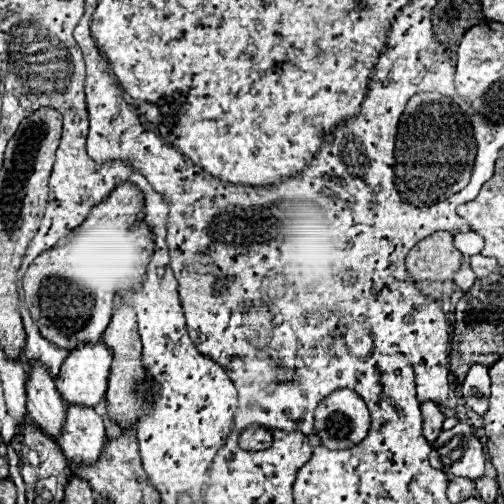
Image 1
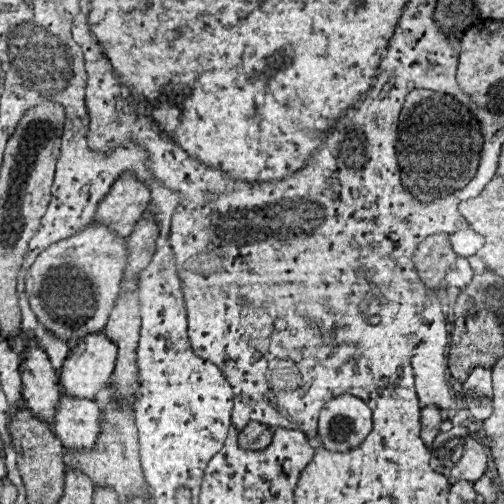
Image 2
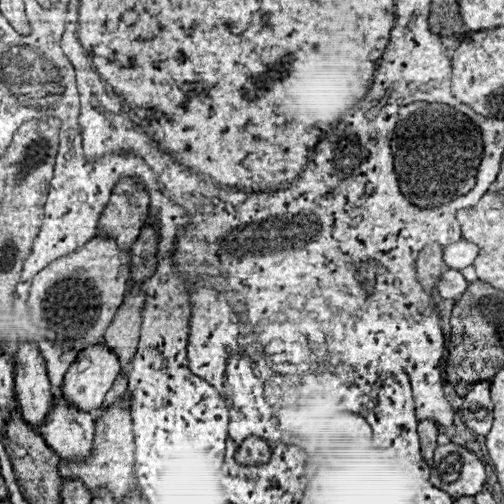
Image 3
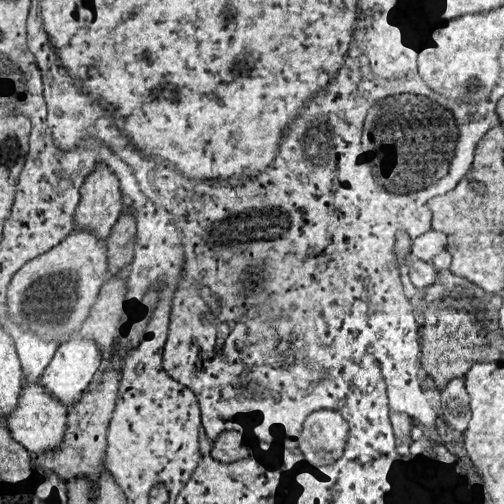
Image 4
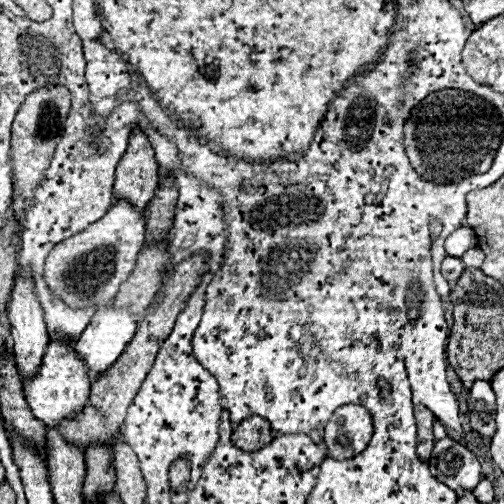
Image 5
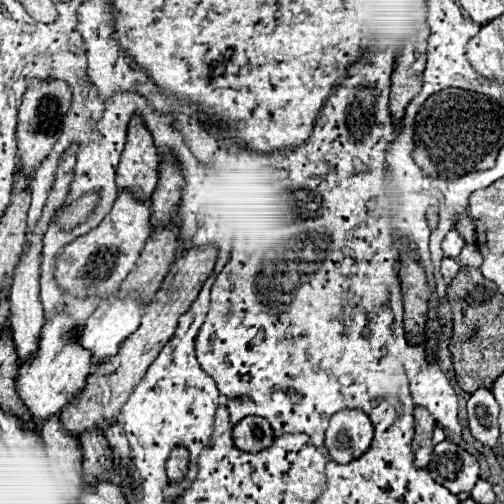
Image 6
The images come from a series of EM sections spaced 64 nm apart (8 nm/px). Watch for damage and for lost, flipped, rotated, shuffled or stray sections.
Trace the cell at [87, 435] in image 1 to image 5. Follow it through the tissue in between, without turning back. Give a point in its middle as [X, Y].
[60, 392]

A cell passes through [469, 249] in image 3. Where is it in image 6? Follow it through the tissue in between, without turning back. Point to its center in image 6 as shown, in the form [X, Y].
[453, 245]

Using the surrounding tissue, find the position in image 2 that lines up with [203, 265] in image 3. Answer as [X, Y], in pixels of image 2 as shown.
[207, 248]

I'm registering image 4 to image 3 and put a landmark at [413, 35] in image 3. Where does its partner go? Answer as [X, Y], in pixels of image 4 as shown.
[379, 28]

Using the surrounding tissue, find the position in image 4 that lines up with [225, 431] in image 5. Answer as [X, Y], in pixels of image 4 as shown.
[201, 446]

